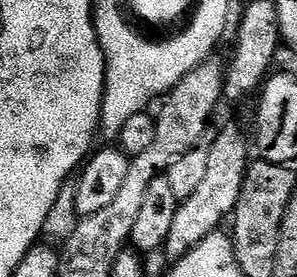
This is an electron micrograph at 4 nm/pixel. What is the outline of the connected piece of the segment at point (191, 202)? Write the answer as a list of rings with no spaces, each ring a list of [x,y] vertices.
[[[229,123],[217,136],[213,143],[208,144],[207,170],[203,182],[195,189],[195,193],[187,199],[182,199],[177,204],[175,221],[171,225],[171,233],[167,233],[167,241],[163,248],[163,255],[169,261],[182,259],[199,241],[218,234],[222,230],[221,222],[236,212],[239,193],[243,189],[245,170],[251,162],[251,139],[245,136],[245,131],[235,124]]]

